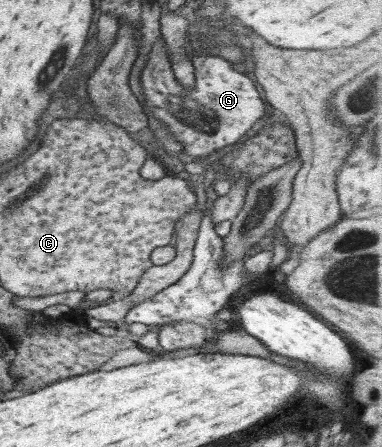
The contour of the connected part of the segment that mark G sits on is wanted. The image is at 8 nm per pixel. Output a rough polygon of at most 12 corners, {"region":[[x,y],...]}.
{"region":[[153,44],[140,75],[152,115],[199,161],[238,145],[266,111],[215,52],[182,87]]}

